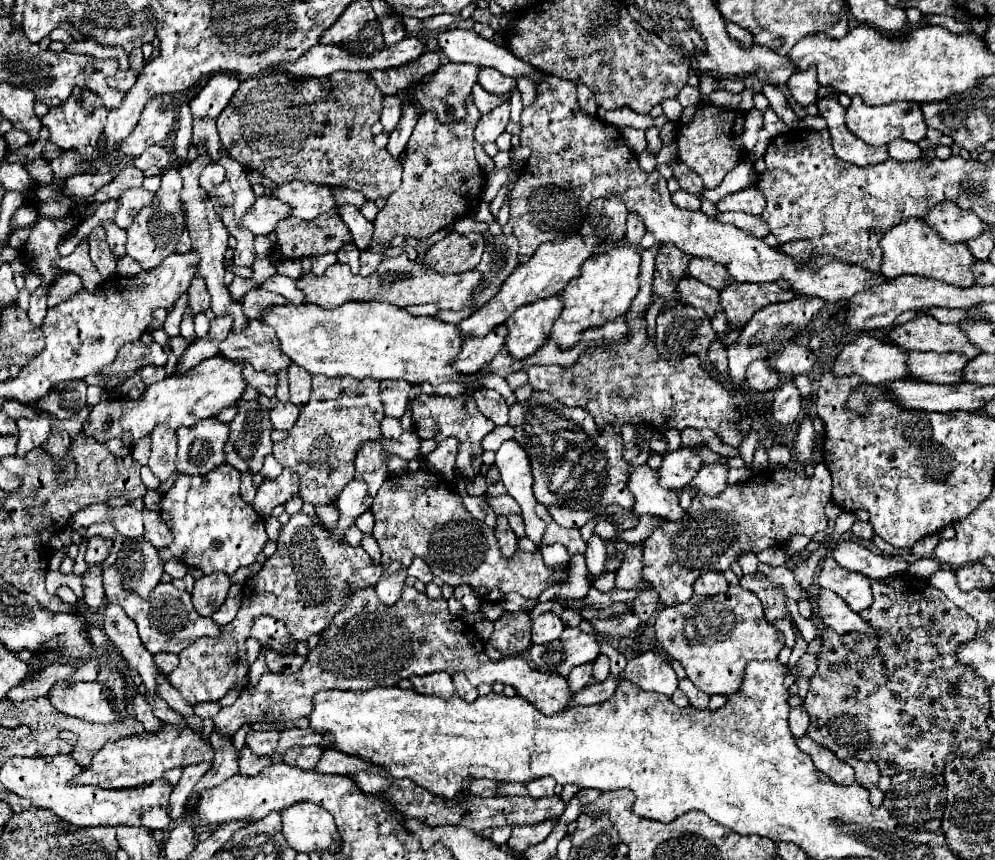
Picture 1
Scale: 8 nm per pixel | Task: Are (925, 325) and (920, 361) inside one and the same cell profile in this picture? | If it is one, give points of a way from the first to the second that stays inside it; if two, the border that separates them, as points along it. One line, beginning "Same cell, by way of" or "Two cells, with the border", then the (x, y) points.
Two cells, with the border (906, 351), (930, 351), (938, 354), (956, 353), (962, 355), (965, 359), (968, 359), (969, 361)

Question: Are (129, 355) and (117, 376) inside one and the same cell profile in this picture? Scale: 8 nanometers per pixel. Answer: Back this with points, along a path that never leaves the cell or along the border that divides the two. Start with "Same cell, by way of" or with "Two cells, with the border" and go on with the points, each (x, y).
Same cell, by way of (119, 364)

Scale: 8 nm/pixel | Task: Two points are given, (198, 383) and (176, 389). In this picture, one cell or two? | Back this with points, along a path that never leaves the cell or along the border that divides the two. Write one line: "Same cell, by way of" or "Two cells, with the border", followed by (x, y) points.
Same cell, by way of (184, 383)

